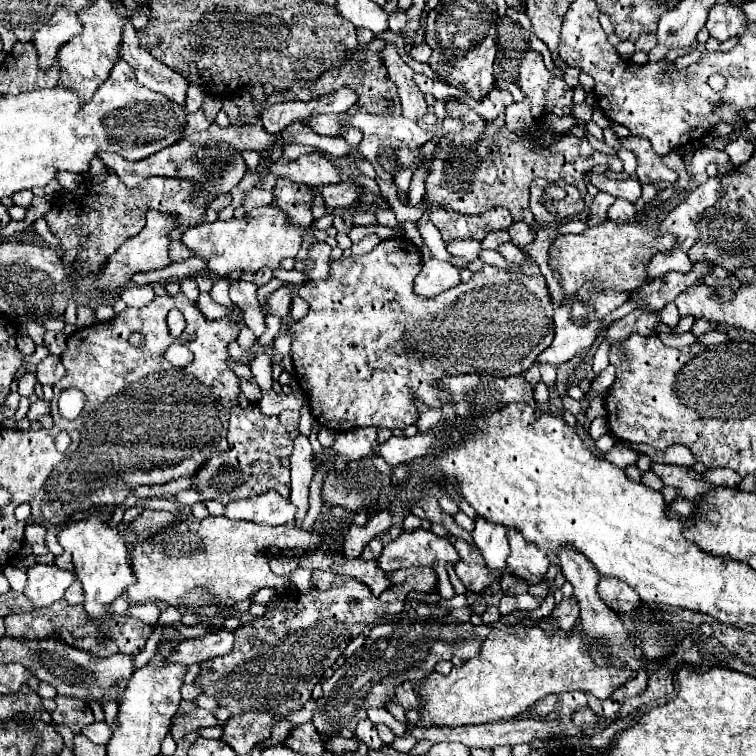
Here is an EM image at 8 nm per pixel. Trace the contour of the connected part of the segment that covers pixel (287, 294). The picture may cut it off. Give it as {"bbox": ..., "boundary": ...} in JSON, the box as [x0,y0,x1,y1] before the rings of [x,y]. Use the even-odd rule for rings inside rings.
{"bbox":[266,284,292,318],"boundary":[[[284,284],[268,298],[268,308],[266,308],[266,314],[276,314],[280,318],[288,316],[290,312],[290,306],[292,303],[292,287],[290,284]]]}

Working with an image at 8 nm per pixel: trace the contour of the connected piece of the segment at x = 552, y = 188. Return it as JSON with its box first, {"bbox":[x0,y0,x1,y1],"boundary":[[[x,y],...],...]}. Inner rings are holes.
{"bbox":[542,184,564,214],"boundary":[[[548,184],[546,186],[546,190],[544,190],[544,196],[542,196],[542,204],[546,206],[546,210],[550,212],[550,214],[556,214],[556,208],[554,208],[554,200],[560,200],[560,198],[564,198],[564,188],[560,188],[560,186],[556,186],[556,184]]]}

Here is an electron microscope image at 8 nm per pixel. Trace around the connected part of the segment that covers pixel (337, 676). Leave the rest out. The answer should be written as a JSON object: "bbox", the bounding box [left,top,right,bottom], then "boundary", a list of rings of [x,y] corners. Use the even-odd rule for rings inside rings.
{"bbox":[312,616,482,740],"boundary":[[[428,616],[428,618],[404,618],[400,622],[392,622],[392,624],[378,624],[372,626],[368,636],[364,636],[364,646],[360,650],[356,650],[352,656],[346,658],[344,666],[336,668],[332,678],[328,678],[322,684],[322,696],[316,700],[318,708],[312,714],[312,724],[316,728],[316,732],[330,740],[334,736],[342,736],[342,738],[354,738],[356,736],[356,726],[360,720],[366,720],[366,710],[368,708],[380,708],[384,706],[388,700],[394,698],[394,690],[398,684],[402,684],[404,680],[412,680],[412,682],[420,682],[424,680],[430,672],[434,672],[434,666],[440,660],[452,660],[454,656],[458,656],[460,660],[468,660],[472,656],[478,656],[482,642],[476,640],[472,636],[474,626],[468,622],[458,622],[454,616]]]}

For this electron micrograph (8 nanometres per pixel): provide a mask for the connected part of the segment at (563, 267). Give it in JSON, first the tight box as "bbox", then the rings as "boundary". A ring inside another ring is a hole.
{"bbox":[548,222,672,304],"boundary":[[[604,222],[594,228],[586,228],[582,234],[560,234],[552,240],[548,256],[550,266],[560,276],[560,288],[564,290],[566,304],[586,284],[594,284],[598,290],[632,292],[645,284],[646,266],[656,252],[672,248],[672,236],[660,236],[658,232],[640,224],[614,224]]]}

